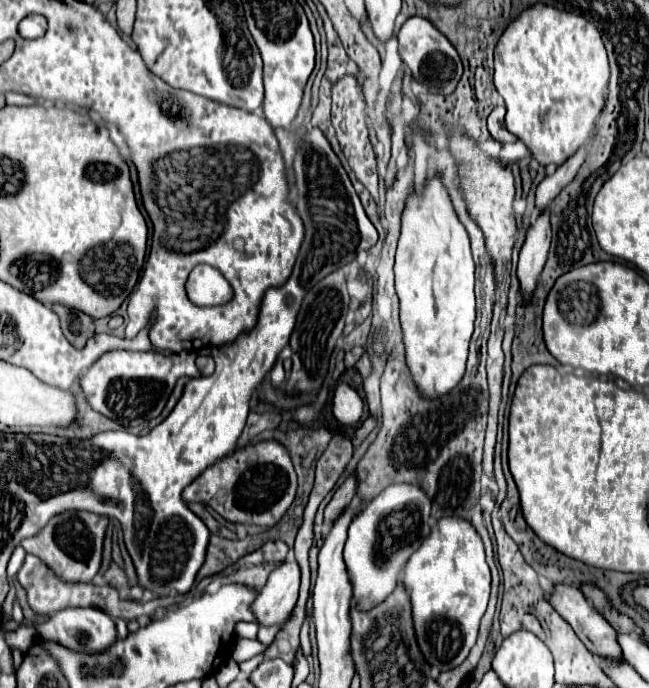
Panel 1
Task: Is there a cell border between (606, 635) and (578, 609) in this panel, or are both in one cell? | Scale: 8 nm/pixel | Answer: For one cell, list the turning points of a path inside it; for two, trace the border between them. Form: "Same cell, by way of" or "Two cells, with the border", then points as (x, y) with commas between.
Same cell, by way of (592, 625)

